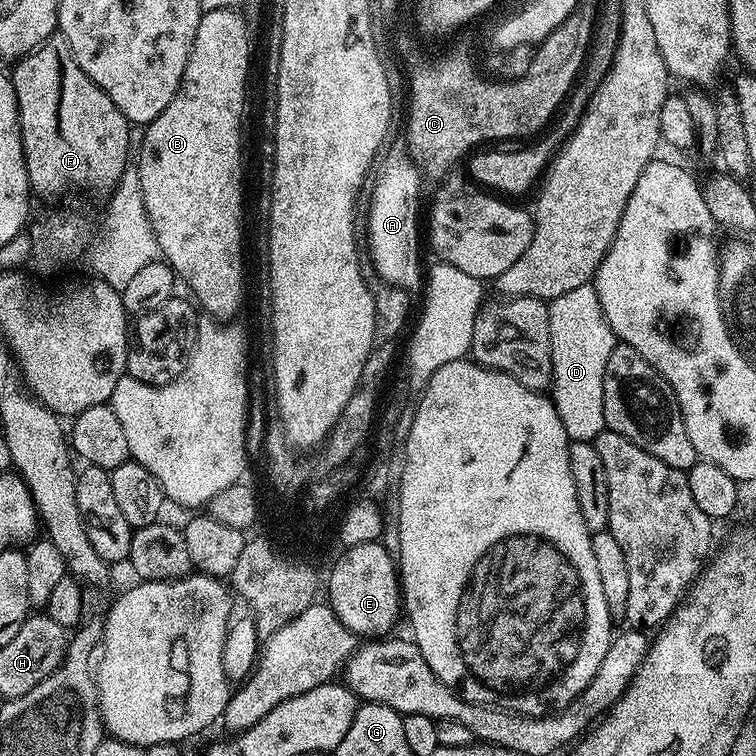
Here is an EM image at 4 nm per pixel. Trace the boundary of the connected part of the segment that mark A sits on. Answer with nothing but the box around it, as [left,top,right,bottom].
[368,156,424,294]

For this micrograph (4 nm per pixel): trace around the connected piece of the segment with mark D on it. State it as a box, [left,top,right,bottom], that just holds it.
[550,283,618,441]

